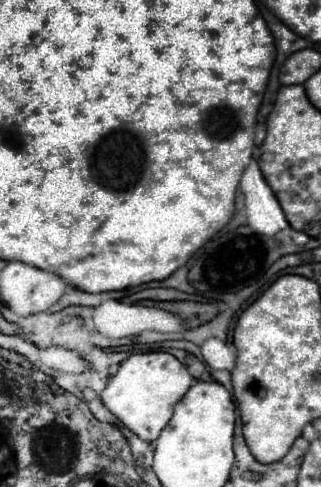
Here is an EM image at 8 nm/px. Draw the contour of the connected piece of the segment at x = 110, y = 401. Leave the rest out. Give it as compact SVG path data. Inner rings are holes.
M151 351L151 353L135 353L125 359L115 377L109 379L109 385L101 393L105 407L137 437L147 443L153 443L163 427L173 417L173 407L193 385L193 377L171 353Z

